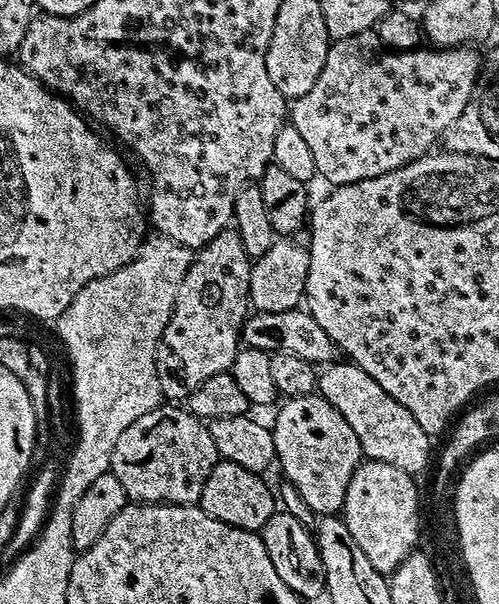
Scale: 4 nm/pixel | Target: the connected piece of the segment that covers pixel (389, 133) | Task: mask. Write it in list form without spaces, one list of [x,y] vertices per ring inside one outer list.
[[[374,30],[336,39],[328,46],[321,77],[317,77],[309,93],[294,100],[289,107],[289,122],[308,143],[320,180],[328,179],[331,185],[342,185],[381,177],[381,173],[389,173],[428,154],[434,148],[431,146],[450,131],[475,91],[481,55],[470,46],[423,50],[396,53],[383,46]]]

